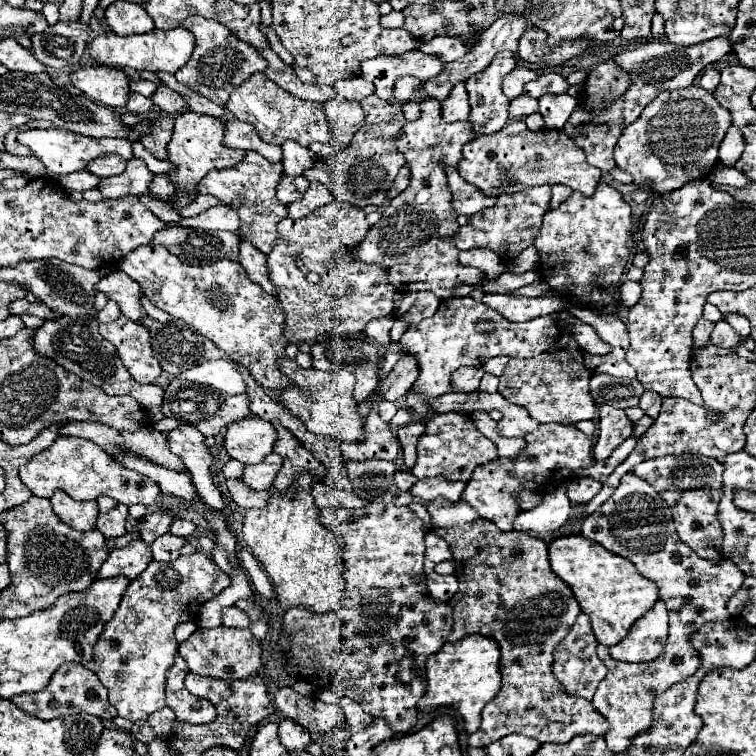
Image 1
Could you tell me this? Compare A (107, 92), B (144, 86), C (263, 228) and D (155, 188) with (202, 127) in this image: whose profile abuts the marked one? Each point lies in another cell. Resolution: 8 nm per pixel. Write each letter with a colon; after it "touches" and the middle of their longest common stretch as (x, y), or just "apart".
A: apart
B: apart
C: touches (217, 168)
D: touches (175, 187)

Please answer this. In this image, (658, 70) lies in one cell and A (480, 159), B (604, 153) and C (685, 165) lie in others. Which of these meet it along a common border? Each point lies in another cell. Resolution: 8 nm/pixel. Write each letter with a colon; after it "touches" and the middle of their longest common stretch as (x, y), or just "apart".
A: touches (567, 134)
B: touches (595, 124)
C: touches (654, 98)

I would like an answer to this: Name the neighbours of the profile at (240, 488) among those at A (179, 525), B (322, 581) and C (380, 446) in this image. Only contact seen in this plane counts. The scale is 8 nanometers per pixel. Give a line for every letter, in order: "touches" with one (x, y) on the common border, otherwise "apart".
A: apart
B: touches (262, 507)
C: apart

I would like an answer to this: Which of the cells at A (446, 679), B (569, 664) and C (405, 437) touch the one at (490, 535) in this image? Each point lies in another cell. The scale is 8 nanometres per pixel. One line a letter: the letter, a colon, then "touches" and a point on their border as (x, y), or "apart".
A: touches (498, 670)
B: touches (552, 669)
C: apart

